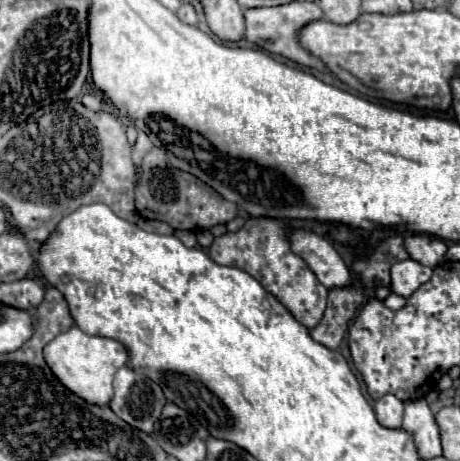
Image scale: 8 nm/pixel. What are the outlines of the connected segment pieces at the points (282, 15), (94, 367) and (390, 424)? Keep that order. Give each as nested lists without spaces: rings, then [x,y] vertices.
[[[293,1],[287,5],[277,5],[277,7],[253,7],[253,9],[245,9],[245,39],[259,45],[261,49],[269,51],[269,53],[279,53],[285,55],[287,59],[305,65],[305,67],[315,67],[315,69],[325,69],[325,65],[313,57],[309,51],[305,51],[299,41],[297,41],[297,29],[301,29],[303,25],[315,21],[315,19],[323,19],[325,15],[321,13],[317,3],[311,1]]]
[[[71,327],[45,345],[43,357],[55,377],[71,393],[93,405],[107,405],[113,399],[113,375],[127,363],[127,349],[115,339],[93,337],[83,333],[79,327]]]
[[[385,395],[373,405],[377,421],[387,429],[401,429],[403,419],[403,403],[395,395]]]

